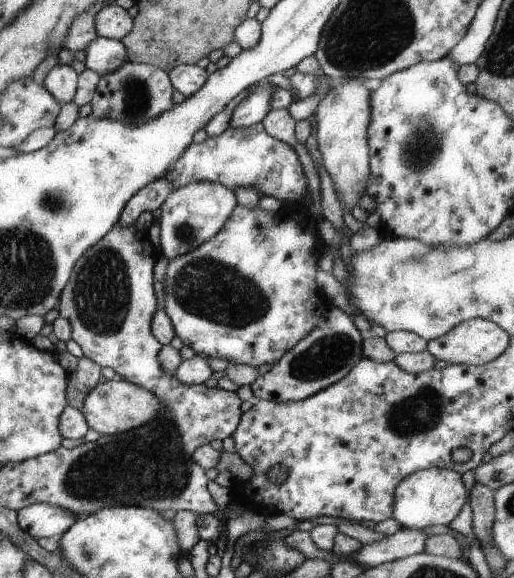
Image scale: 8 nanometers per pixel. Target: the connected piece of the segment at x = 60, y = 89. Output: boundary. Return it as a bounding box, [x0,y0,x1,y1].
[42,63,77,105]

